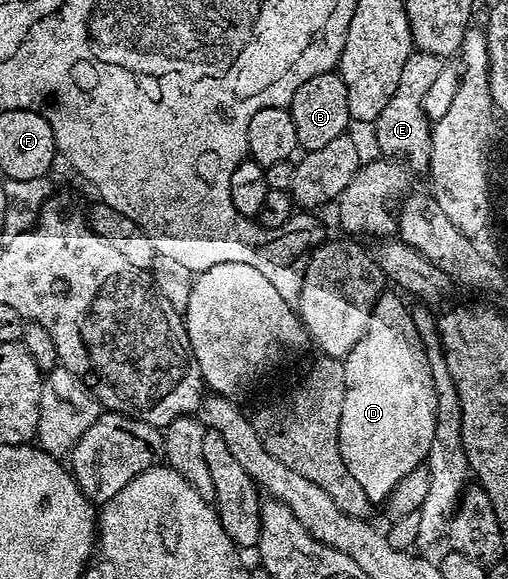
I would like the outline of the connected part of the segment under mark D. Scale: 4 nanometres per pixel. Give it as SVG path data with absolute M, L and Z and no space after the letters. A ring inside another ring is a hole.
M383 293L376 301L366 326L364 337L356 341L356 345L345 357L344 377L346 392L344 393L344 409L340 413L340 457L344 457L344 465L348 465L348 473L356 477L356 482L364 488L364 493L375 505L385 504L386 498L400 485L400 481L412 469L423 466L432 435L436 430L437 397L432 381L431 366L428 355L421 343L420 334L413 325L413 313L401 299L401 294Z

